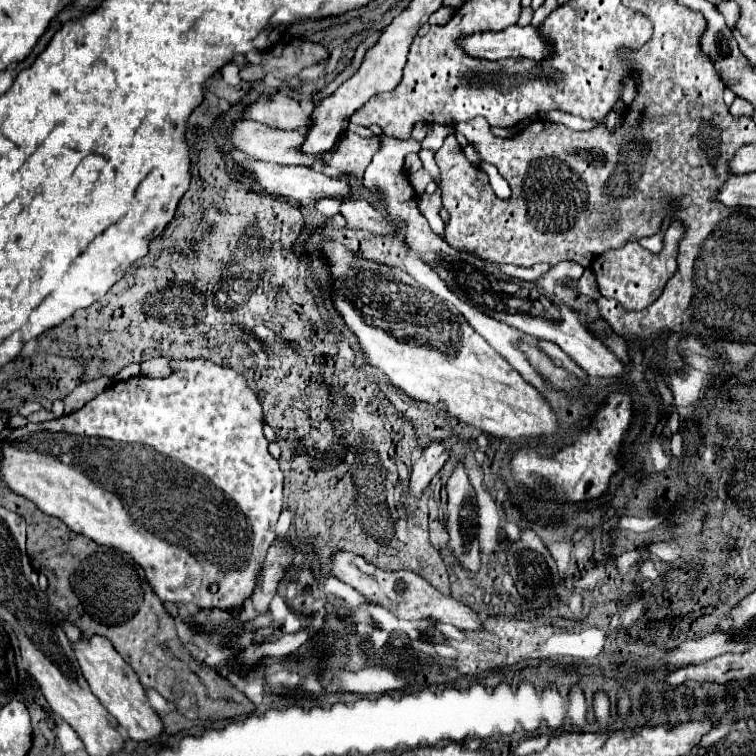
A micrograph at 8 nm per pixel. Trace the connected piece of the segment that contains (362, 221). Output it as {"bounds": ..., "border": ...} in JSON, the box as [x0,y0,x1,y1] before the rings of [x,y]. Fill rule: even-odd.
{"bounds":[341,199,399,235],"border":[[[349,199],[341,205],[341,215],[347,219],[349,227],[369,229],[377,235],[393,235],[399,231],[399,225],[383,217],[371,203],[363,199]]]}

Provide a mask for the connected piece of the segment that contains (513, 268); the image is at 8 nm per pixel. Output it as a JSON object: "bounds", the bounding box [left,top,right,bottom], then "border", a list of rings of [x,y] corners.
{"bounds":[503,263,551,281],"border":[[[546,263],[536,264],[533,267],[517,267],[517,265],[503,265],[503,271],[510,277],[523,281],[534,281],[544,275],[551,266]]]}

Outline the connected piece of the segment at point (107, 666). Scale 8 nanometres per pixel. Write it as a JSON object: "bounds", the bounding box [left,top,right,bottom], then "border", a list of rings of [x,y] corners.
{"bounds":[73,635,163,743],"border":[[[95,635],[95,639],[89,639],[89,641],[81,639],[81,641],[73,643],[73,651],[75,651],[75,657],[79,659],[81,671],[91,687],[91,693],[117,719],[117,723],[123,729],[127,729],[129,737],[133,741],[145,741],[145,743],[157,741],[159,735],[163,733],[163,721],[149,705],[145,689],[139,683],[135,671],[131,671],[131,667],[127,667],[127,663],[115,651],[115,647],[111,647],[111,643],[107,643],[107,639],[99,639],[99,635]]]}

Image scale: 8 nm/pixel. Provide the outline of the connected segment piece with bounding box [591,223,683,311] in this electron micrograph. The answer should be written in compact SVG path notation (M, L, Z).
M671 223L671 227L663 235L663 249L659 253L651 253L637 245L635 241L607 251L607 255L599 255L591 269L597 275L597 285L603 297L619 301L629 311L641 311L649 307L665 289L665 283L673 277L677 269L677 241L683 237L683 225Z

